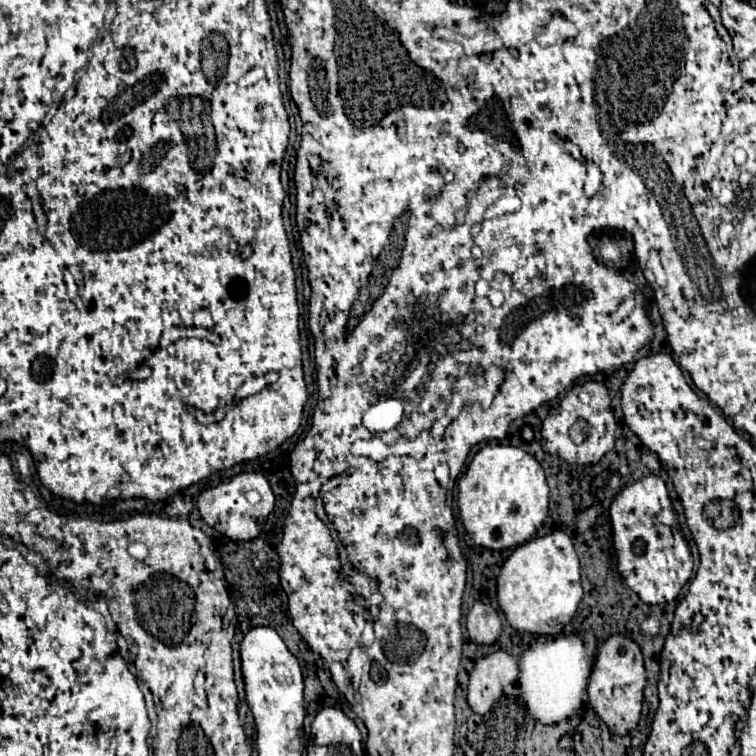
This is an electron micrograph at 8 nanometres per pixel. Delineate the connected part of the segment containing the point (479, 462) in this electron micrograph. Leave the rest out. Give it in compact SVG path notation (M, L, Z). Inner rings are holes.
M485 445L459 481L459 517L469 537L487 549L503 551L527 543L549 513L549 487L535 457L511 445Z

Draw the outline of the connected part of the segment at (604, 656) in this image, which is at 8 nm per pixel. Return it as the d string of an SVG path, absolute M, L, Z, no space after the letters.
M607 637L595 653L587 695L595 715L609 727L613 735L629 735L641 719L643 709L643 689L645 689L645 667L643 655L635 641Z

